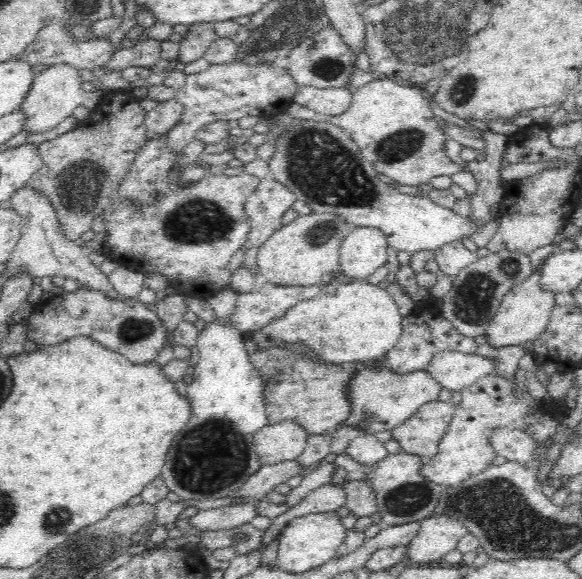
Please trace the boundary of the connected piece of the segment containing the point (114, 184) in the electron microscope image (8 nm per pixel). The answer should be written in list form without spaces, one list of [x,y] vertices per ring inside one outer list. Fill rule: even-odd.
[[[111,90],[106,92],[93,112],[93,121],[82,120],[81,126],[61,134],[51,140],[43,141],[37,148],[41,154],[42,168],[30,178],[27,186],[43,194],[57,211],[57,217],[65,238],[76,241],[89,231],[97,217],[101,217],[112,204],[119,188],[129,175],[137,150],[147,142],[144,118],[146,111],[139,103],[140,99],[130,91]]]

